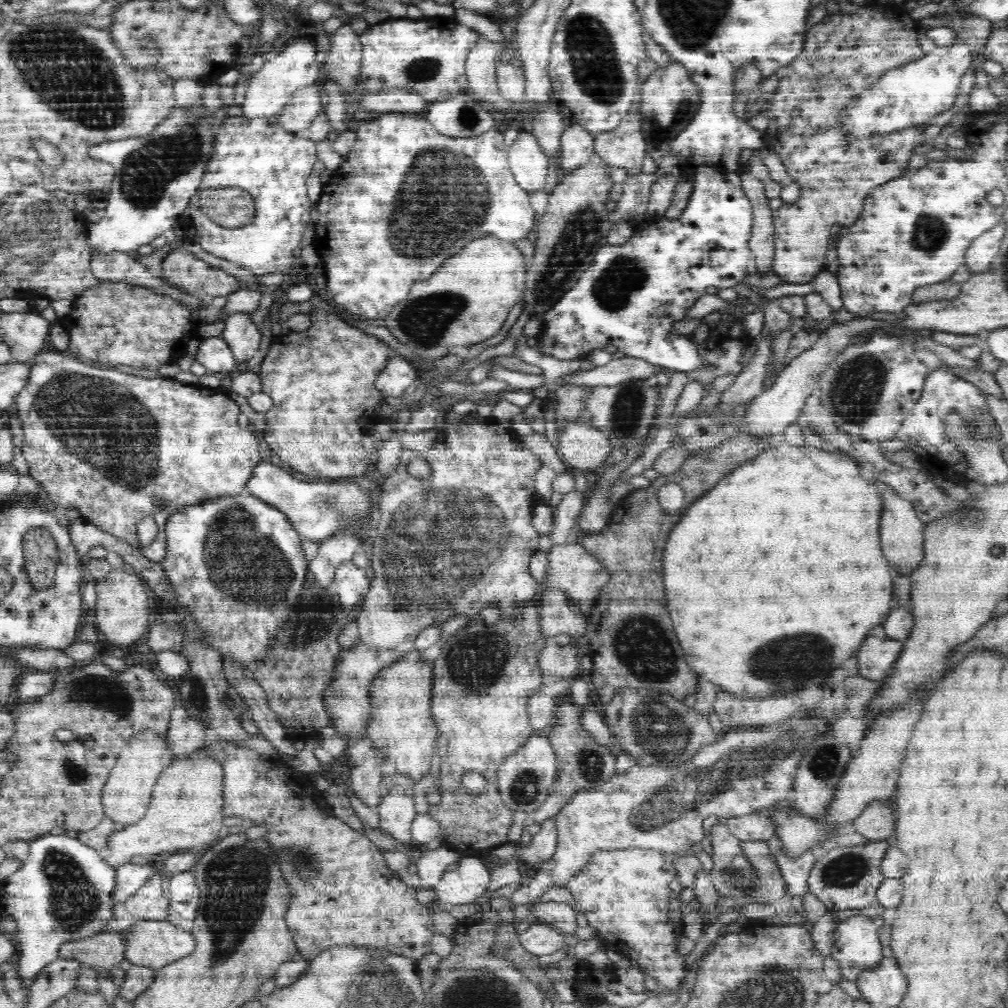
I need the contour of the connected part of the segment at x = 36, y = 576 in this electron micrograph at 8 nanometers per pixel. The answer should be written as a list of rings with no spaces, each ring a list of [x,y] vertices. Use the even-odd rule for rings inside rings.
[[[40,527],[31,529],[25,538],[26,573],[34,589],[53,588],[59,564],[54,538]],[[52,557],[52,558],[51,558]]]

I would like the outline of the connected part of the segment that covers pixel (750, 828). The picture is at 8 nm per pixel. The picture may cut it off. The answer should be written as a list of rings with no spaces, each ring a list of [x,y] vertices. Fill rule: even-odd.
[[[758,812],[742,817],[731,817],[726,824],[730,832],[741,841],[770,840],[775,832],[774,820]]]

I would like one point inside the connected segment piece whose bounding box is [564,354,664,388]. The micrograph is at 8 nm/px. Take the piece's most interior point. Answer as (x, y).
(618, 370)

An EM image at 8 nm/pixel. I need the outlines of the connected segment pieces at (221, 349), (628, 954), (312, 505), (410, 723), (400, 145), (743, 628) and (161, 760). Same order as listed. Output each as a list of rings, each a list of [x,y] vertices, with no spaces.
[[[221,337],[201,339],[195,359],[210,373],[234,373],[237,370],[238,362],[234,353]]]
[[[627,847],[626,850],[596,850],[594,854],[590,856],[590,859],[587,860],[586,867],[580,870],[578,874],[574,874],[574,878],[570,878],[570,882],[566,882],[568,883],[568,890],[570,890],[570,892],[574,894],[574,898],[576,898],[576,908],[580,908],[580,912],[585,914],[589,925],[596,928],[596,936],[604,942],[606,948],[620,953],[623,956],[625,964],[640,966],[644,974],[656,976],[658,982],[660,982],[660,988],[666,988],[666,990],[678,990],[678,988],[680,988],[680,980],[684,978],[684,958],[676,954],[676,940],[683,935],[682,923],[678,920],[674,920],[674,922],[668,920],[668,914],[670,914],[670,910],[668,910],[668,900],[670,900],[670,896],[672,896],[672,894],[670,894],[670,888],[668,888],[668,882],[672,884],[672,880],[676,878],[676,868],[674,868],[674,864],[672,864],[676,858],[678,858],[678,856],[673,852],[666,852],[666,854],[664,854],[657,850],[644,850],[638,847]]]
[[[271,460],[258,462],[254,466],[254,472],[246,482],[245,493],[252,494],[282,511],[302,539],[308,539],[320,546],[320,543],[328,541],[337,533],[350,531],[360,535],[362,549],[371,549],[374,531],[367,530],[366,526],[370,526],[372,522],[377,493],[369,494],[357,483],[348,483],[346,479],[302,482],[296,480],[287,470],[278,468],[276,460]]]
[[[417,650],[406,653],[406,656],[400,658],[398,662],[390,665],[390,668],[383,668],[378,672],[377,678],[369,685],[370,700],[370,720],[368,731],[366,731],[366,740],[370,738],[370,744],[374,748],[385,750],[384,760],[392,760],[395,766],[395,772],[398,774],[407,774],[414,778],[413,782],[420,782],[422,776],[426,776],[433,768],[435,763],[435,741],[438,738],[438,729],[435,725],[431,698],[433,697],[434,672],[432,663],[422,666],[422,655]]]
[[[390,113],[390,116],[384,114],[378,120],[372,122],[362,121],[360,128],[356,130],[356,140],[349,153],[342,160],[341,165],[334,170],[336,178],[333,182],[325,184],[325,192],[320,196],[317,209],[320,212],[320,218],[315,223],[315,238],[313,244],[318,246],[318,256],[324,262],[324,274],[326,274],[326,296],[334,302],[341,310],[351,313],[355,318],[365,316],[373,319],[385,319],[390,311],[402,300],[406,301],[410,294],[410,286],[414,282],[424,281],[442,266],[450,254],[458,254],[466,242],[472,242],[474,238],[482,238],[486,234],[494,234],[500,240],[506,242],[520,241],[521,238],[527,238],[528,234],[534,228],[534,210],[530,206],[528,192],[523,190],[516,182],[515,176],[509,169],[507,161],[506,141],[501,134],[501,129],[490,130],[478,137],[454,138],[446,137],[444,134],[438,134],[432,124],[426,118],[414,118],[414,116],[404,116],[404,114]]]
[[[809,445],[771,446],[756,458],[735,468],[708,492],[697,498],[684,512],[666,542],[662,565],[665,600],[675,633],[688,660],[690,669],[698,678],[708,681],[720,690],[731,692],[736,698],[766,698],[786,696],[811,685],[821,687],[832,672],[847,658],[853,657],[868,631],[878,627],[892,611],[894,573],[887,562],[880,543],[880,522],[884,502],[878,496],[876,484],[860,478],[856,462],[840,452],[828,454]]]
[[[153,730],[134,734],[119,752],[117,763],[109,772],[108,782],[105,782],[102,789],[101,803],[106,816],[114,820],[114,823],[125,827],[134,825],[144,818],[150,806],[154,786],[172,760],[173,753],[169,750],[166,735],[157,734]]]

